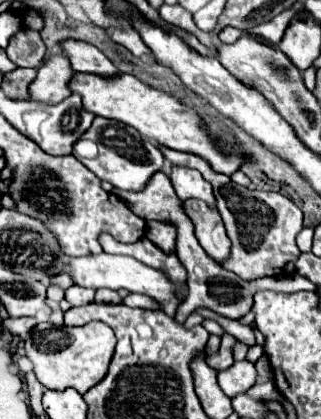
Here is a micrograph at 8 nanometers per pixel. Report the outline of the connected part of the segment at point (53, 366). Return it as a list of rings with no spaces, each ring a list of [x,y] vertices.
[[[43,322],[35,326],[31,338],[25,342],[27,356],[35,366],[35,376],[47,390],[75,388],[79,394],[85,394],[89,388],[101,382],[101,378],[105,378],[109,362],[113,358],[113,346],[115,334],[103,322],[91,322],[79,328]]]

